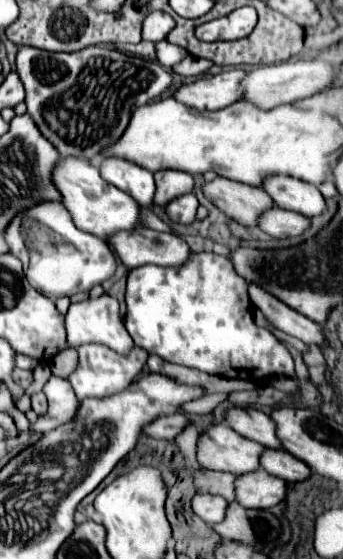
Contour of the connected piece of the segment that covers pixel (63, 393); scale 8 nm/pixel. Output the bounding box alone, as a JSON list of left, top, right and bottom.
[32,375,80,433]

